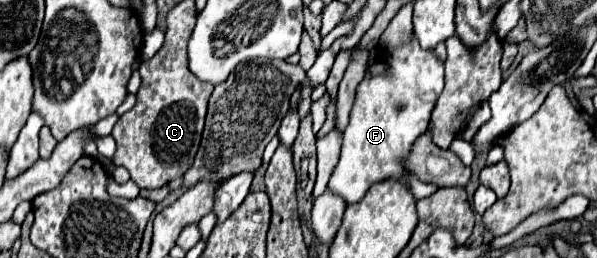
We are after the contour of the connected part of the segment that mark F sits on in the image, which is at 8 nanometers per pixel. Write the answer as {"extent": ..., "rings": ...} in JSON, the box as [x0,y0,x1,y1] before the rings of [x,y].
{"extent":[328,35,444,205],"rings":[[[414,35],[400,47],[384,49],[382,59],[388,67],[386,73],[364,77],[364,81],[358,85],[354,109],[350,111],[350,121],[344,129],[340,161],[328,183],[328,189],[344,197],[348,205],[358,203],[370,185],[398,175],[406,181],[416,199],[430,197],[438,189],[436,185],[422,183],[410,175],[402,167],[402,159],[410,153],[412,143],[426,131],[430,123],[432,109],[444,87],[444,65],[434,51],[424,51]]]}

